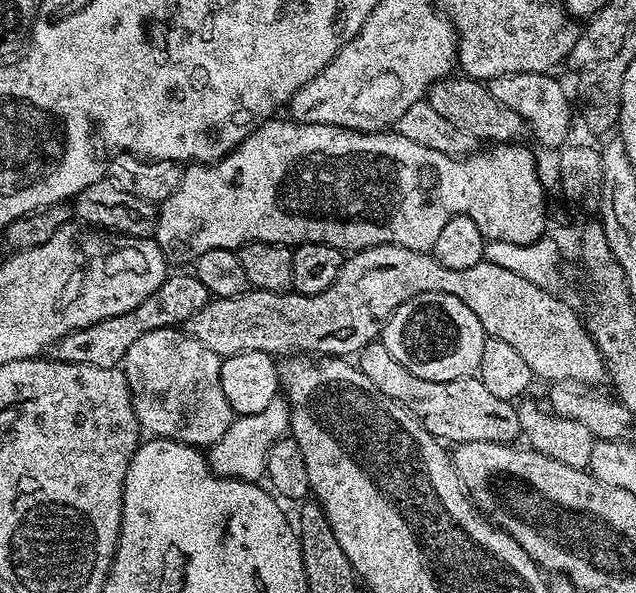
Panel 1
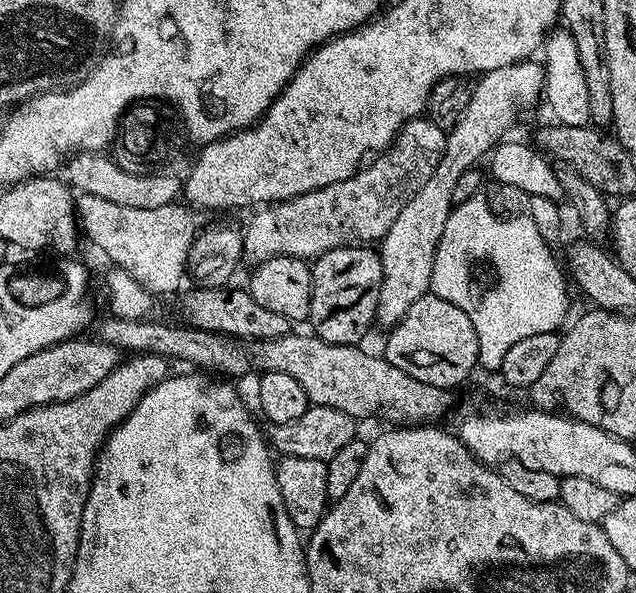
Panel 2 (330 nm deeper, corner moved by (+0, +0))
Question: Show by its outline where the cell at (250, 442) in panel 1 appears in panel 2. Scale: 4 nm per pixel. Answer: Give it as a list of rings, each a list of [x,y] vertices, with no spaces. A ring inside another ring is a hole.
[[[535,59],[518,60],[510,66],[490,70],[479,77],[477,84],[471,85],[472,97],[466,110],[451,125],[446,135],[446,150],[430,174],[426,186],[402,206],[402,214],[394,218],[394,226],[379,241],[378,251],[382,262],[382,290],[376,318],[379,327],[391,330],[404,317],[406,310],[418,302],[418,298],[429,295],[432,287],[434,254],[446,226],[446,218],[454,207],[451,200],[454,186],[464,171],[475,169],[479,160],[489,155],[497,144],[509,135],[512,123],[520,112],[541,103],[544,86],[544,65]]]

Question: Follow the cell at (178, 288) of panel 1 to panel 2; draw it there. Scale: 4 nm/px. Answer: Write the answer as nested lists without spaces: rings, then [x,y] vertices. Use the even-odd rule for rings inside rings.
[[[197,287],[196,293],[184,300],[184,316],[188,319],[185,321],[191,327],[200,328],[203,332],[215,332],[225,338],[235,338],[240,342],[273,340],[282,338],[286,333],[293,331],[293,321],[282,318],[282,314],[273,314],[270,310],[264,309],[259,302],[254,302],[247,287],[236,287]]]

